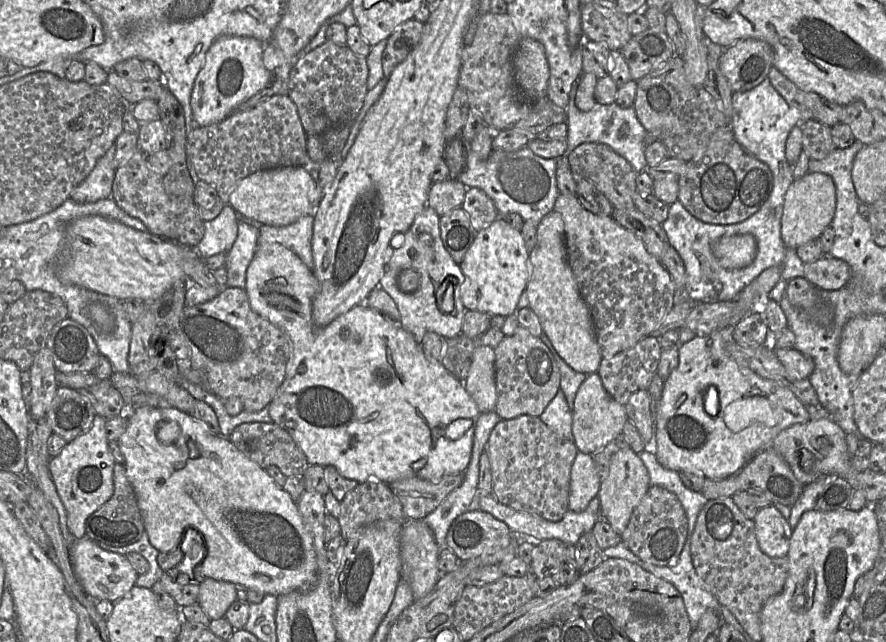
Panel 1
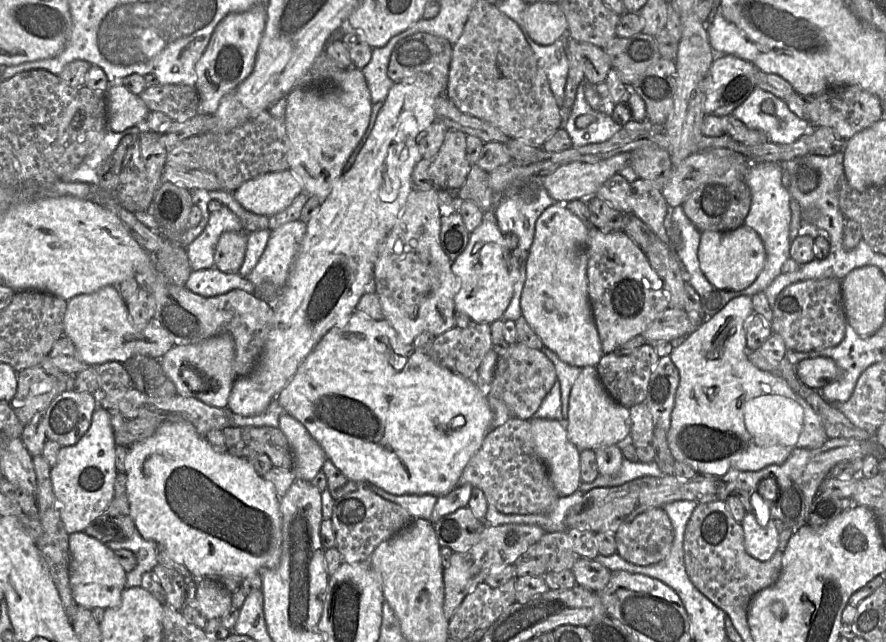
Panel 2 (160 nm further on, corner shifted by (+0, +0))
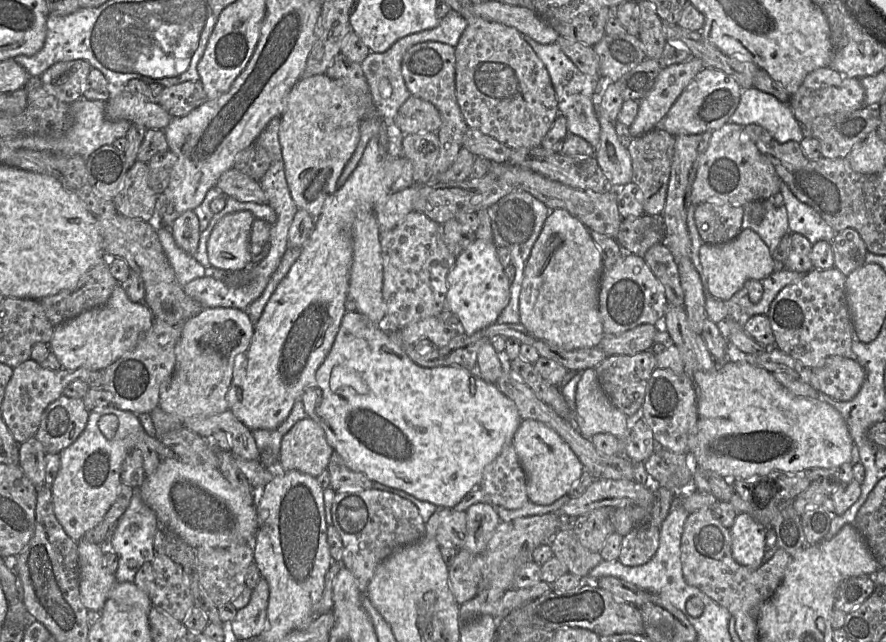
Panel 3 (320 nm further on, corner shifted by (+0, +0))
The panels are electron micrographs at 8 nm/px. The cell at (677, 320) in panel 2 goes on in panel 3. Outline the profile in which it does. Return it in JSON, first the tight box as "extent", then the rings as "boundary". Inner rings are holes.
{"extent":[597,324,658,356],"boundary":[[[641,324],[617,335],[604,335],[597,345],[608,356],[633,355],[652,349],[658,325]]]}

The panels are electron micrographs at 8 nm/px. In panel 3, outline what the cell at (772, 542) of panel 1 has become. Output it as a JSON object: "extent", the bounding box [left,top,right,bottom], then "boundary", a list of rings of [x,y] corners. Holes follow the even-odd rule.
{"extent":[730,513,768,568],"boundary":[[[738,513],[730,528],[733,558],[741,565],[757,568],[767,550],[768,527],[755,520],[748,513]]]}

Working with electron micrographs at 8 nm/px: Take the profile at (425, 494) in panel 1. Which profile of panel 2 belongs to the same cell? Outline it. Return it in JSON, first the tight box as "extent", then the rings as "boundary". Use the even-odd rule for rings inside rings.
{"extent":[457,417,560,514],"boundary":[[[517,417],[510,418],[486,435],[480,449],[465,466],[457,487],[465,484],[480,488],[488,505],[504,514],[547,514],[560,497],[536,451],[530,420]]]}

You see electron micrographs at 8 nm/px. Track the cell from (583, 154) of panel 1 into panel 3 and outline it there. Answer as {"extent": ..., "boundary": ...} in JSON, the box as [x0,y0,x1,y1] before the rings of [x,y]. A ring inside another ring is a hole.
{"extent":[643,243,684,306],"boundary":[[[658,243],[650,247],[643,258],[663,285],[668,305],[684,306],[678,266],[670,250],[663,243]]]}

